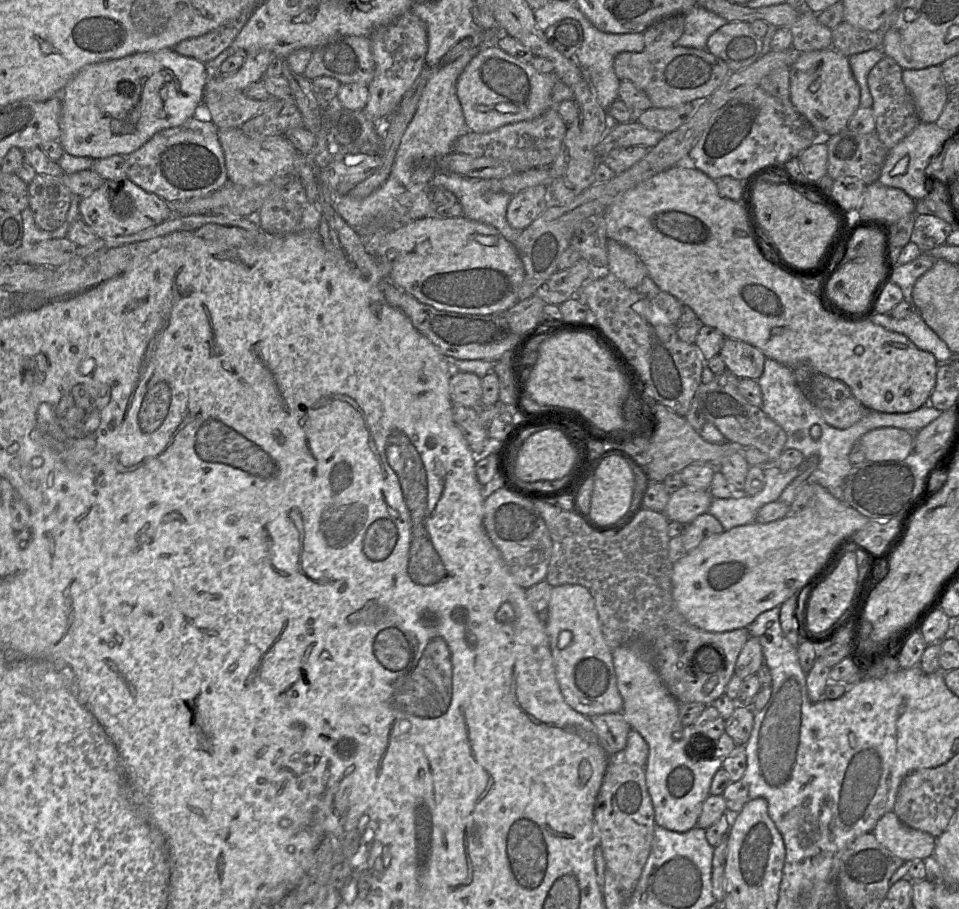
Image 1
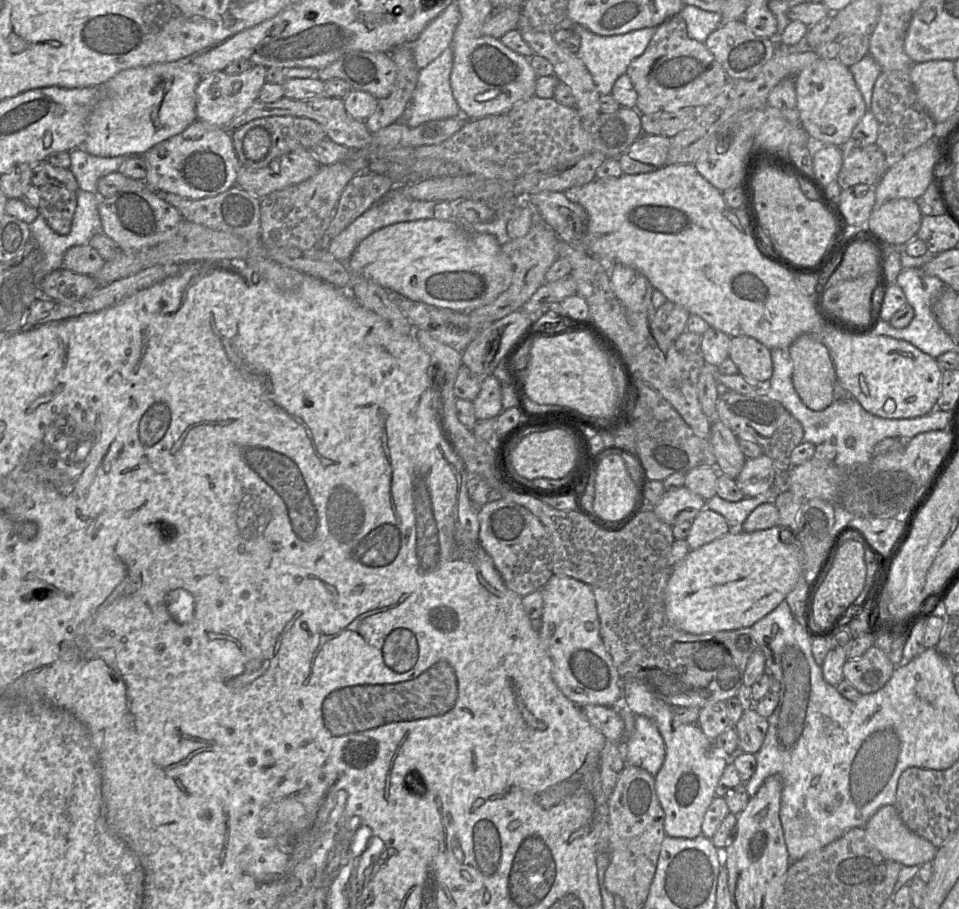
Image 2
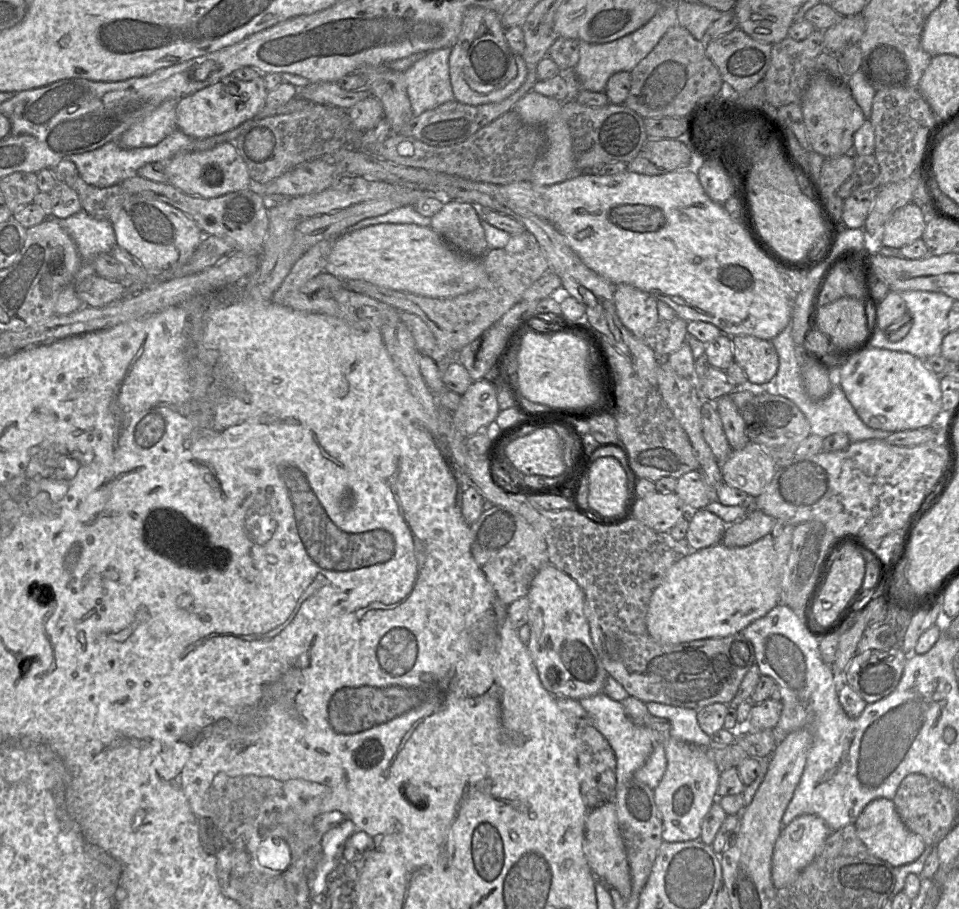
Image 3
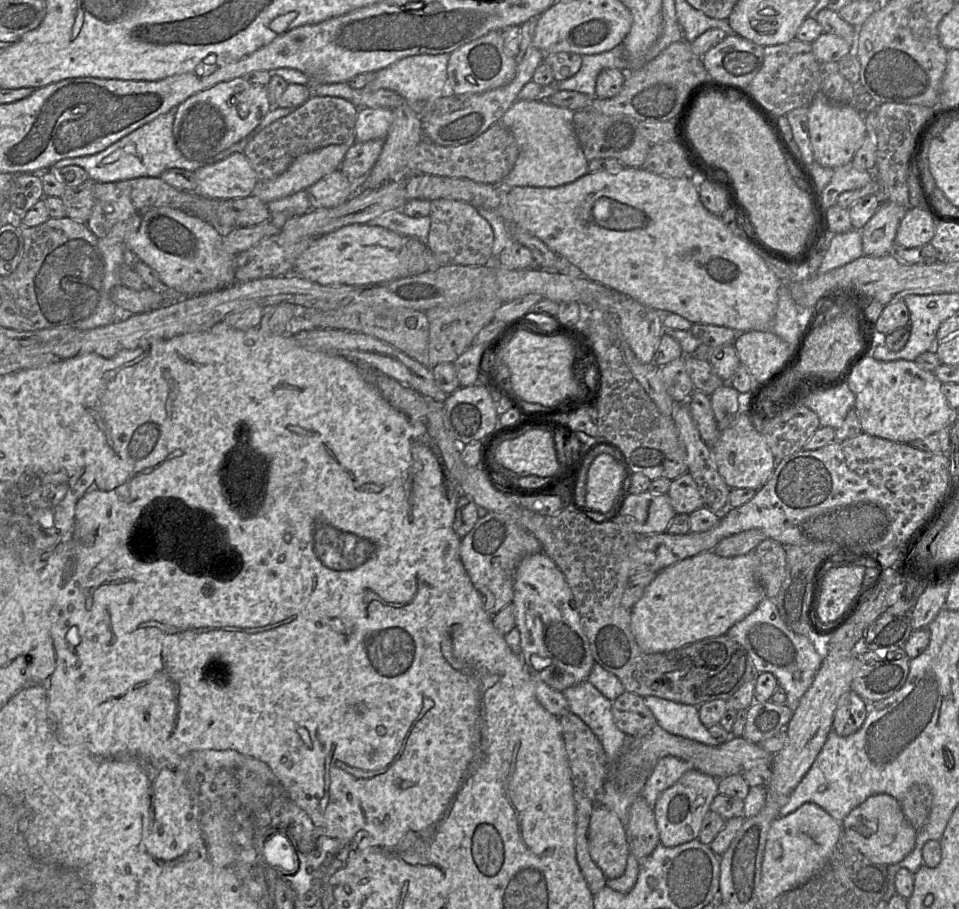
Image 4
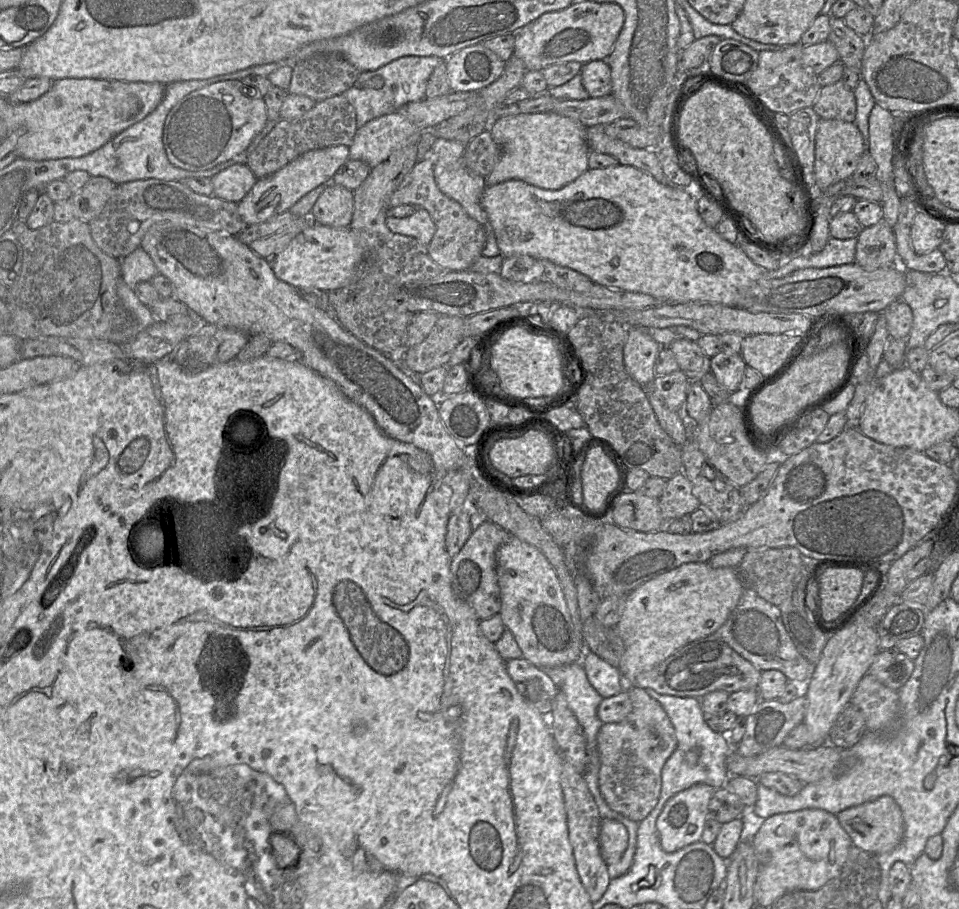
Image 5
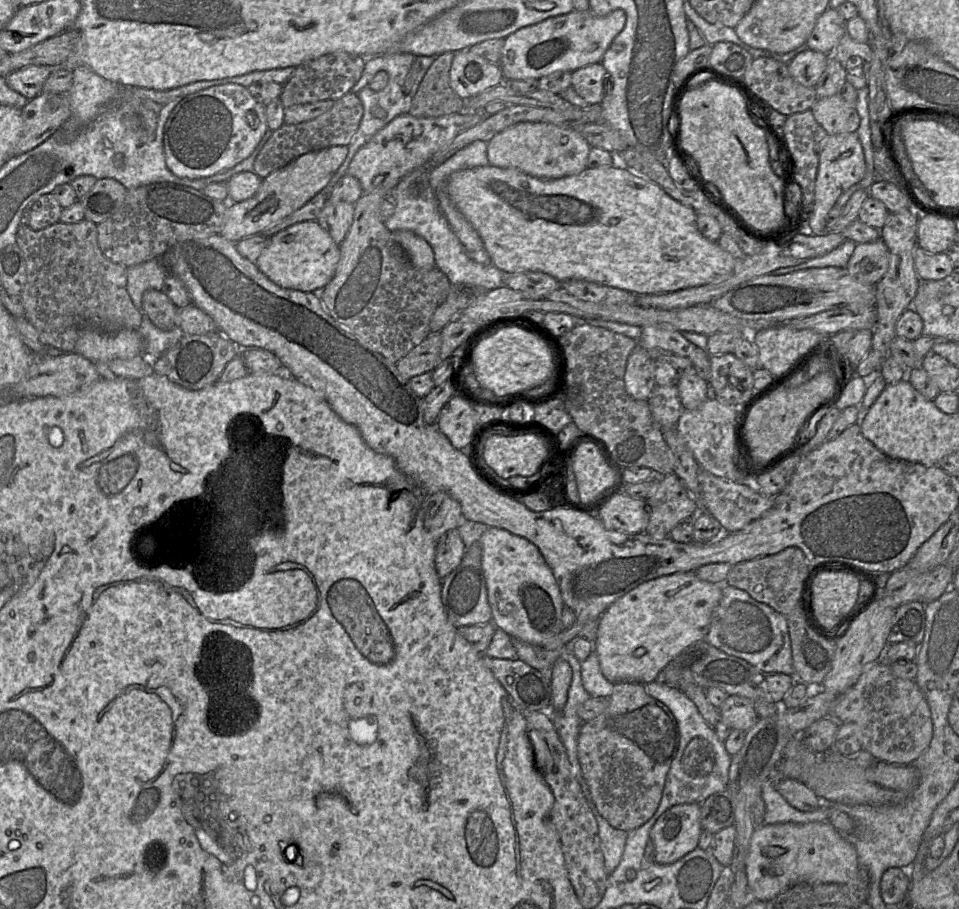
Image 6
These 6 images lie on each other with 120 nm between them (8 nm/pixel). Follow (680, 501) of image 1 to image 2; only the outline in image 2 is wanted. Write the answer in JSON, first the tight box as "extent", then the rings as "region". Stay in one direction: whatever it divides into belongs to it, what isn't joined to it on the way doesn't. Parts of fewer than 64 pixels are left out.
{"extent":[652,486,706,527],"region":[[[683,486],[665,491],[652,510],[660,520],[672,527],[681,522],[692,522],[705,505],[706,501],[701,496]]]}

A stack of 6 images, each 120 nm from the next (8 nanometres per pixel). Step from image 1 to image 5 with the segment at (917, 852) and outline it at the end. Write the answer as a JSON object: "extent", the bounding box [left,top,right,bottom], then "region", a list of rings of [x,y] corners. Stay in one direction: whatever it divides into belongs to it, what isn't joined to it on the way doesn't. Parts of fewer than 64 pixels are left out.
{"extent":[836,795,904,855],"region":[[[889,795],[848,808],[836,816],[841,827],[851,838],[853,845],[874,855],[893,850],[901,843],[904,836],[904,821],[901,808]]]}

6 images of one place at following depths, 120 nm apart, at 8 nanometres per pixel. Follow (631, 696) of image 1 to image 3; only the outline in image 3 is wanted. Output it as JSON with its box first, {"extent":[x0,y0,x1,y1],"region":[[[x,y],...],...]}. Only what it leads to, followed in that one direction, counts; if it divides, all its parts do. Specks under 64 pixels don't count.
{"extent":[653,736,720,842],"region":[[[663,736],[667,767],[653,790],[654,799],[662,819],[662,839],[666,842],[684,842],[700,839],[701,824],[717,799],[720,771],[716,763],[700,747],[686,741]]]}

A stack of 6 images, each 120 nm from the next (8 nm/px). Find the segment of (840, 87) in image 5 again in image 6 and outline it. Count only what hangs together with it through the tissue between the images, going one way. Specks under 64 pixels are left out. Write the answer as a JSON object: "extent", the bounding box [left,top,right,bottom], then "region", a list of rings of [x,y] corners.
{"extent":[810,93,860,135],"region":[[[839,93],[818,98],[810,111],[828,135],[856,132],[860,124],[855,104],[846,102]]]}

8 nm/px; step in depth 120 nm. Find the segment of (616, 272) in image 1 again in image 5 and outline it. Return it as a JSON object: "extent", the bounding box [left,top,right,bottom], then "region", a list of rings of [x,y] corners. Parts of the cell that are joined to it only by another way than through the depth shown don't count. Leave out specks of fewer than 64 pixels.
{"extent":[623,327,659,386],"region":[[[628,327],[628,338],[623,349],[624,365],[628,374],[641,386],[649,386],[655,378],[655,359],[659,344],[650,336],[647,328]]]}

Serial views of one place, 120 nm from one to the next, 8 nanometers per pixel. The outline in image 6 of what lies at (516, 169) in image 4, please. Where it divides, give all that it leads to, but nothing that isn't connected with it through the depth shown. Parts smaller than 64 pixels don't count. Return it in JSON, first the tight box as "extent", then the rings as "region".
{"extent":[487,122,590,179],"region":[[[521,122],[496,134],[487,142],[490,166],[513,168],[539,179],[559,179],[587,168],[590,145],[574,128],[550,123]]]}

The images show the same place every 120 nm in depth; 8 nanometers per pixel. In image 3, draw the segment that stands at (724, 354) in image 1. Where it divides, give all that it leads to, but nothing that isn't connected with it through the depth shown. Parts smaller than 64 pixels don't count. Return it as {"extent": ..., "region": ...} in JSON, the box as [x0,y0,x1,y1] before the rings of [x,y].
{"extent":[730,336,779,384],"region":[[[755,336],[730,338],[734,362],[744,370],[747,380],[755,384],[763,384],[775,377],[779,358],[771,340]]]}

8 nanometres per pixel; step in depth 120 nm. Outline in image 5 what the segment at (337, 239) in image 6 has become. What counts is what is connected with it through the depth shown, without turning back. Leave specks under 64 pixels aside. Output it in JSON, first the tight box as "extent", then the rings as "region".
{"extent":[311,184,354,228],"region":[[[334,184],[327,187],[313,206],[311,216],[316,223],[333,227],[347,228],[354,214],[354,191]]]}

